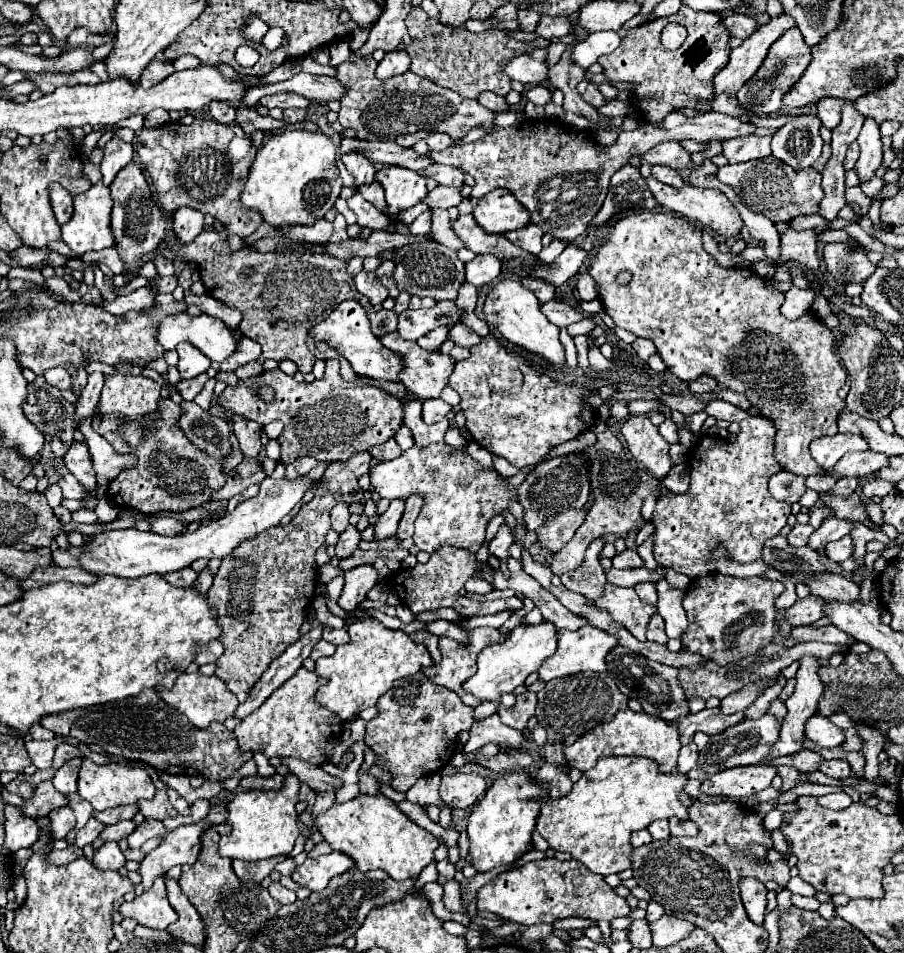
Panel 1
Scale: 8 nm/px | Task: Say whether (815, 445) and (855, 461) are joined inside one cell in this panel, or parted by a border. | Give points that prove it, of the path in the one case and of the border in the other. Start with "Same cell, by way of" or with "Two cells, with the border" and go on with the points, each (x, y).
Two cells, with the border (830, 472), (831, 469), (838, 463), (838, 460), (844, 454), (850, 452), (866, 451), (867, 449), (869, 449)

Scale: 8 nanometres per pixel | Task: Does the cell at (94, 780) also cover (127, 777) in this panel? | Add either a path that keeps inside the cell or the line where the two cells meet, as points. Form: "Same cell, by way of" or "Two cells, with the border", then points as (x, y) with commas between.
Same cell, by way of (110, 782)

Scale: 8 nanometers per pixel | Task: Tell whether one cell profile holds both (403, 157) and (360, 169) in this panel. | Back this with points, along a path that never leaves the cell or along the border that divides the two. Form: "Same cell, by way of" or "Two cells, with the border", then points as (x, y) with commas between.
Two cells, with the border (341, 153), (358, 152), (358, 154), (363, 154), (378, 168)

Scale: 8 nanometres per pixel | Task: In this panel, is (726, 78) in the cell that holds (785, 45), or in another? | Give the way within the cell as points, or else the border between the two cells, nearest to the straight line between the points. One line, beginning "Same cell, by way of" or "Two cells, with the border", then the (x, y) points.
Two cells, with the border (737, 97), (740, 88), (754, 76), (762, 62), (766, 59), (770, 46), (786, 30), (793, 28), (795, 25)

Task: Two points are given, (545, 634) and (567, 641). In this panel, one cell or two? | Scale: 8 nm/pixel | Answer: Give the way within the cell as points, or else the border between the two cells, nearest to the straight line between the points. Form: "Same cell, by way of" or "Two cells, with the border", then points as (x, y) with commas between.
Two cells, with the border (537, 672), (540, 666), (556, 651), (557, 629)

